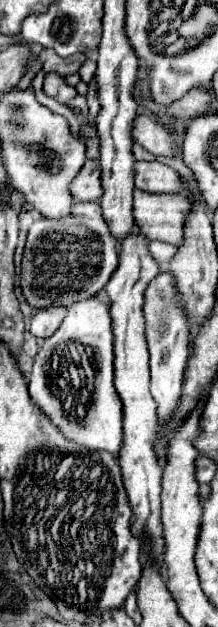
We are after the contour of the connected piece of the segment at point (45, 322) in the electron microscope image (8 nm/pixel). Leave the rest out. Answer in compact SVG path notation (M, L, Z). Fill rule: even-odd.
M51 306L51 308L39 308L39 312L31 320L31 334L37 338L49 338L65 318L67 308L65 306Z

